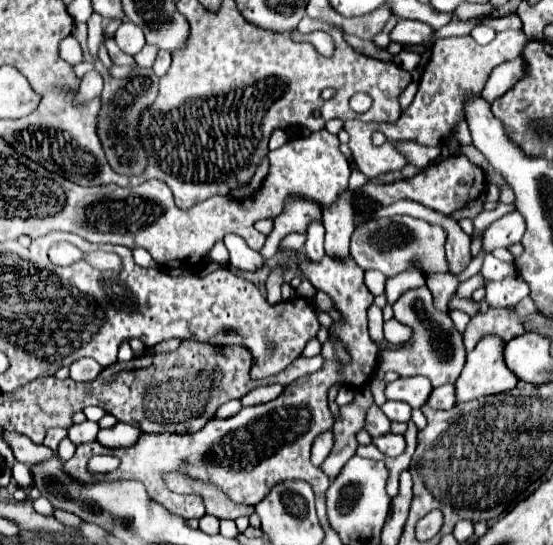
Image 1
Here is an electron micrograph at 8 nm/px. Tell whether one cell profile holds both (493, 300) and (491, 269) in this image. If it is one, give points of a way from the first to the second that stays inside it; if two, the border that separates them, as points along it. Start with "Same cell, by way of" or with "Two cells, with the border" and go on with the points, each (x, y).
Two cells, with the border (487, 281), (504, 280), (505, 277), (511, 276), (513, 273), (517, 273)

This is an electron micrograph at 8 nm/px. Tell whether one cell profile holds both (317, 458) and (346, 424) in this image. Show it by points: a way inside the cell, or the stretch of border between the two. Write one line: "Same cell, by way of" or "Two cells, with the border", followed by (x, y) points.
Two cells, with the border (320, 467), (334, 447), (335, 436), (333, 429)

